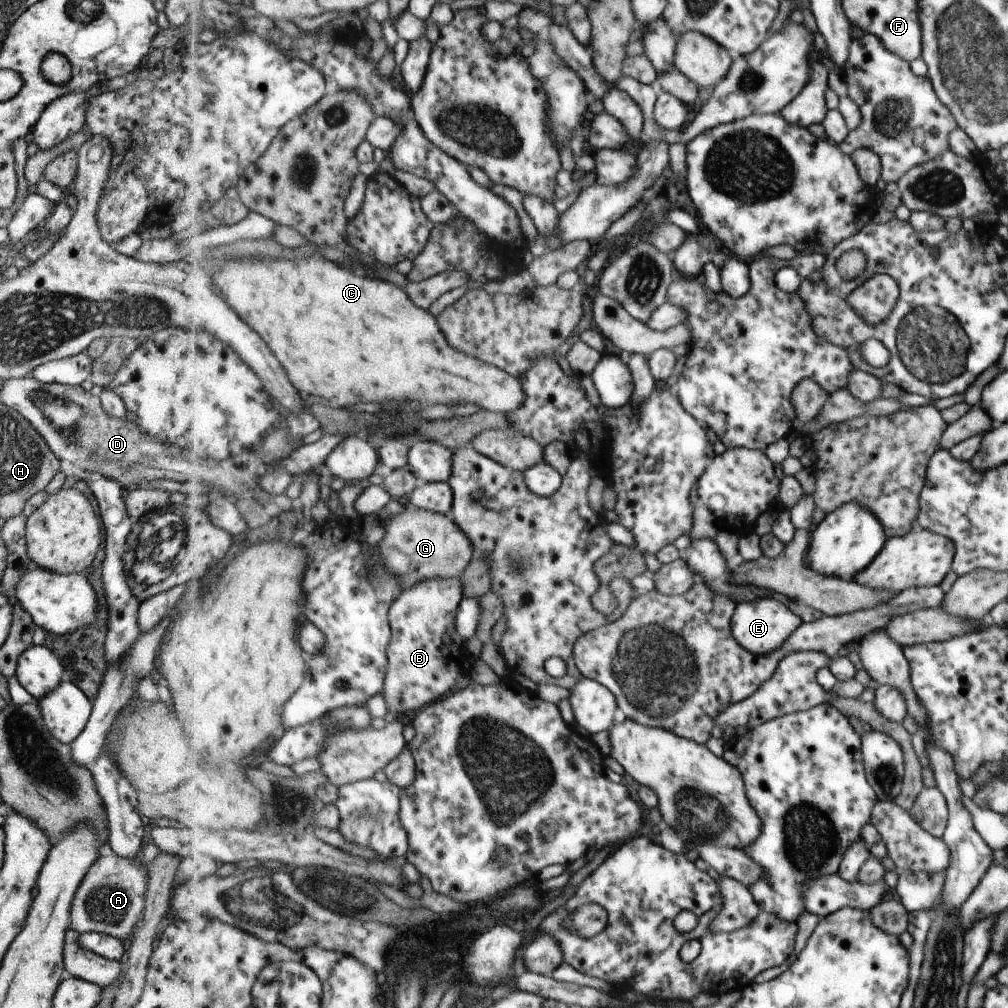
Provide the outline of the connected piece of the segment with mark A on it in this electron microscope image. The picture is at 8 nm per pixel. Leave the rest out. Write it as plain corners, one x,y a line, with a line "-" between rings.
117,854
99,856
83,876
71,902
69,930
76,934
95,932
122,941
140,919
147,888
147,866
139,858
129,860

